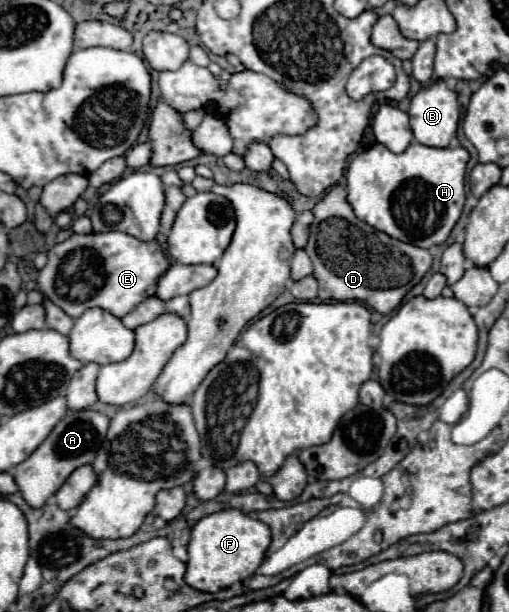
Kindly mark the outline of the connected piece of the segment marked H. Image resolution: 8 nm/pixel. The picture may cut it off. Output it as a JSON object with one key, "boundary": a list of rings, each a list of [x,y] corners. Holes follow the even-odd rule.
{"boundary":[[[375,144],[373,148],[357,154],[351,164],[345,170],[345,180],[347,180],[347,202],[353,208],[355,216],[373,226],[375,230],[381,230],[397,240],[421,246],[421,248],[431,248],[433,244],[443,244],[455,222],[461,216],[463,204],[465,204],[465,173],[469,160],[469,152],[463,146],[447,146],[447,148],[433,148],[433,146],[423,146],[423,144],[409,144],[409,148],[401,154],[391,152],[383,144]],[[417,208],[419,220],[413,222],[409,216],[409,210]]]}

